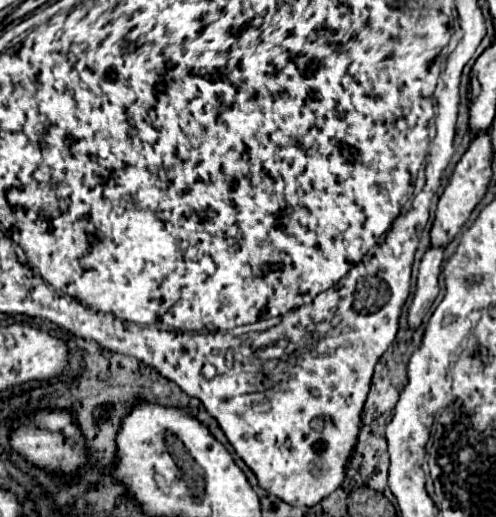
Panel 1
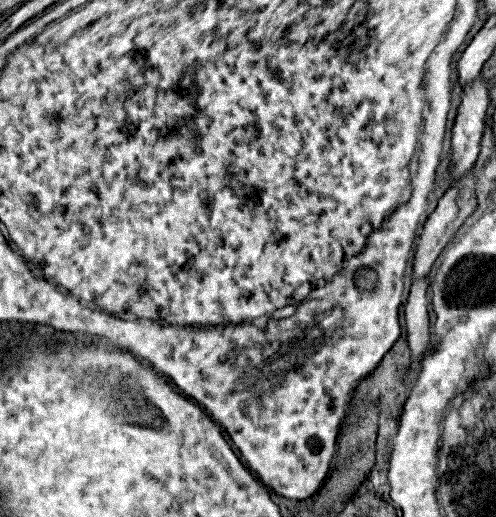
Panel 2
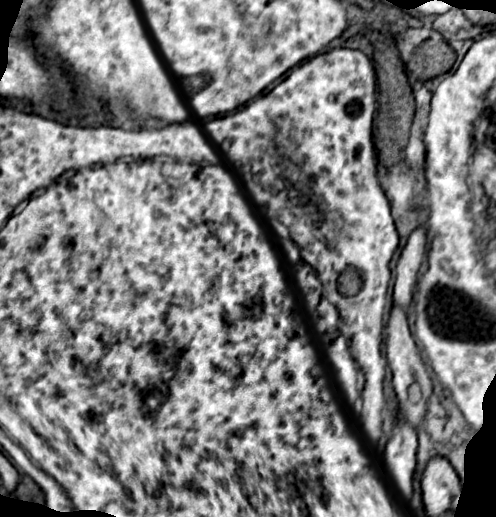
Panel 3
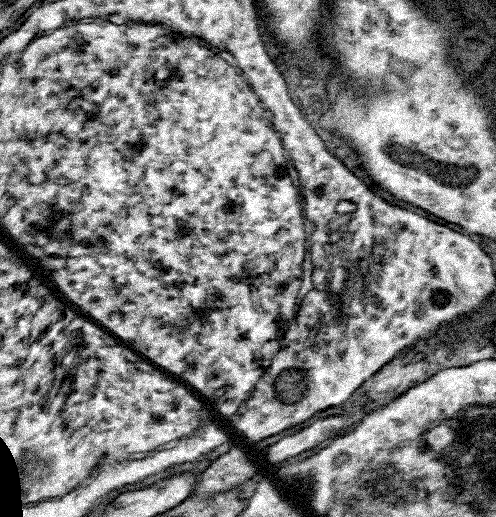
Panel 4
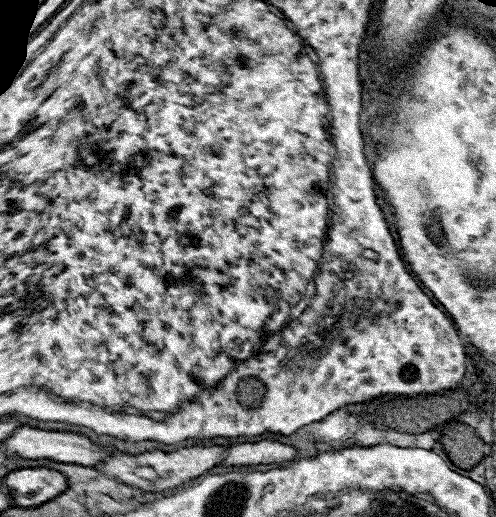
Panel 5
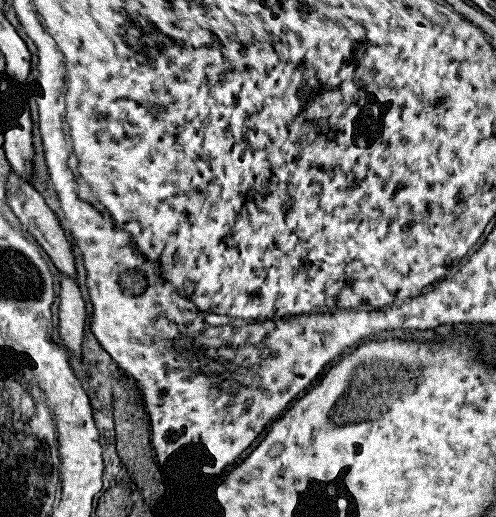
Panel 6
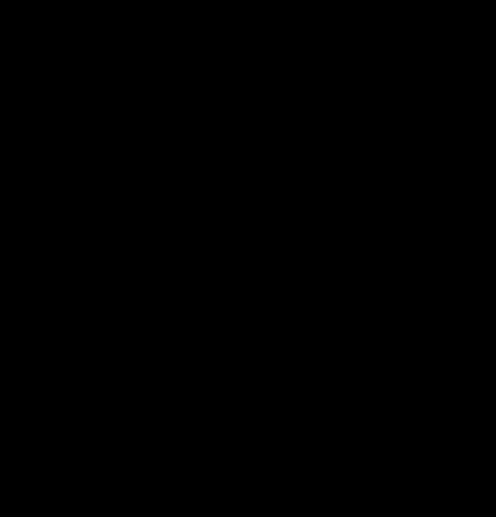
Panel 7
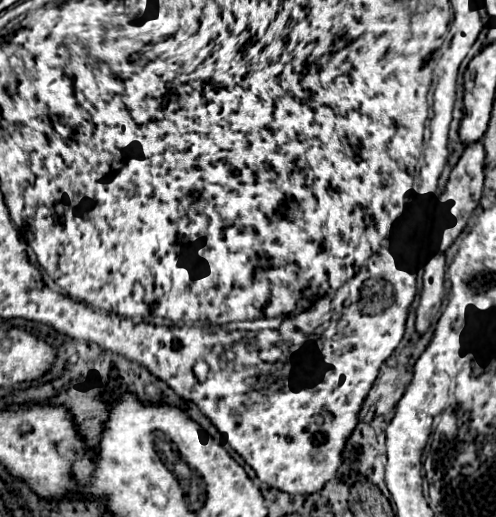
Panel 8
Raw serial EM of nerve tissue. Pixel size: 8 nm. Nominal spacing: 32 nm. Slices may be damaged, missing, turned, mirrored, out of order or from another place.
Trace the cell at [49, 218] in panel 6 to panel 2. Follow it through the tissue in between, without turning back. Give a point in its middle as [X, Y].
[445, 221]

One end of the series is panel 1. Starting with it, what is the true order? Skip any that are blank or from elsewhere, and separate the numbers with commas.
1, 8, 4, 5, 3, 2, 6

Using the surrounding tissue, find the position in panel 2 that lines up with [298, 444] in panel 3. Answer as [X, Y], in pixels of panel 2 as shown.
[332, 79]

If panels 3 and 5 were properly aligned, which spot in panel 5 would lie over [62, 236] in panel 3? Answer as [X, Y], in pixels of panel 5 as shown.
[246, 55]

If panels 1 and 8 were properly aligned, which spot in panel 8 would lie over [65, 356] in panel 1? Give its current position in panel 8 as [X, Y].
[60, 360]

